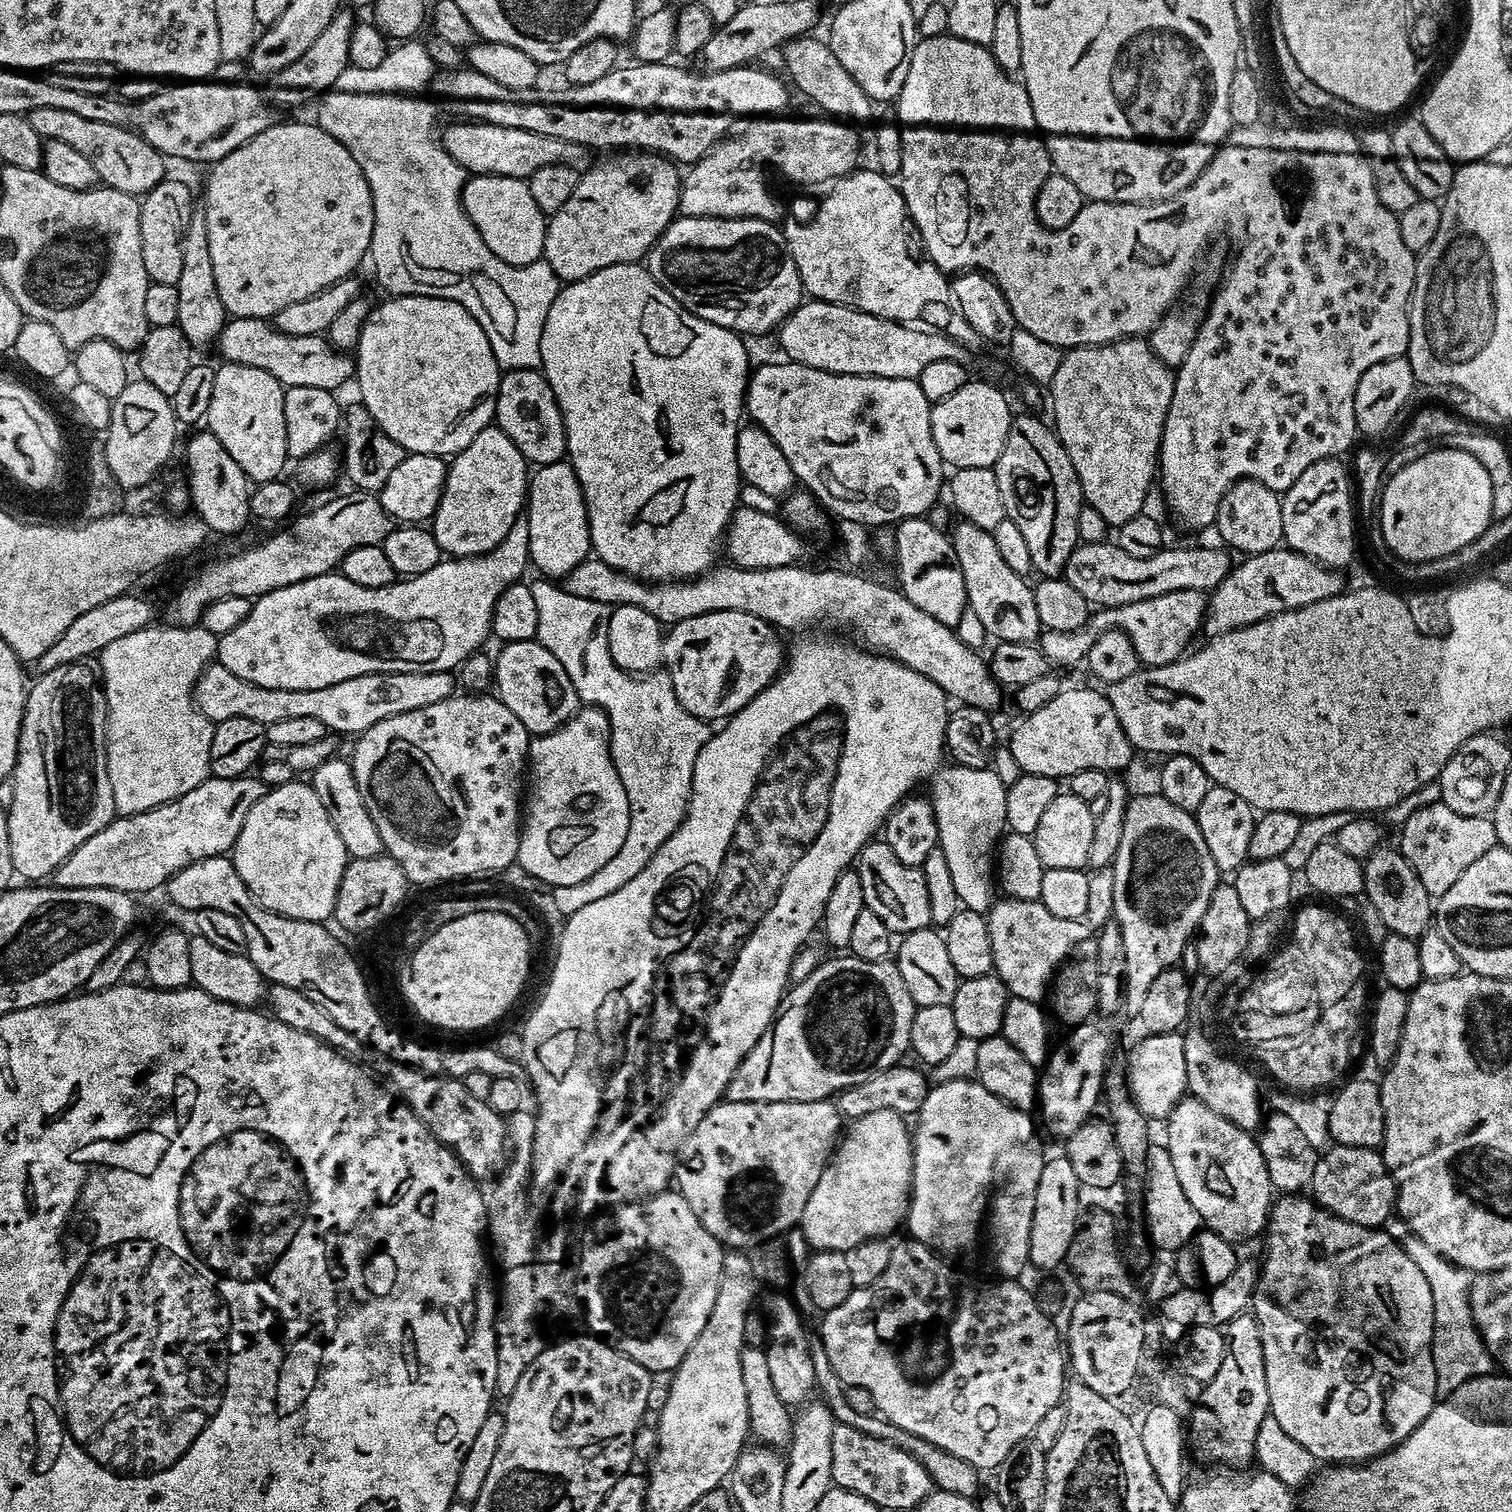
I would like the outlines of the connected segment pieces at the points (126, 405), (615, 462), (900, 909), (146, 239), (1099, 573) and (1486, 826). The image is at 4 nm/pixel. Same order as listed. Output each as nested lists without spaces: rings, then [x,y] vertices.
[[[143,378],[129,379],[126,390],[122,390],[122,394],[118,394],[118,398],[112,401],[112,417],[105,440],[106,462],[124,490],[140,488],[159,474],[160,467],[172,456],[176,428],[178,421],[171,399]]]
[[[636,262],[606,266],[586,278],[573,280],[561,287],[560,293],[556,295],[546,314],[546,326],[542,330],[540,343],[540,368],[550,382],[550,390],[554,390],[554,398],[564,419],[568,443],[566,456],[584,492],[591,551],[595,559],[606,562],[606,566],[624,572],[627,576],[635,576],[637,580],[645,582],[695,578],[709,571],[717,563],[716,551],[719,548],[721,551],[722,541],[732,522],[732,513],[741,503],[742,481],[736,457],[736,435],[740,432],[742,417],[746,412],[744,393],[748,390],[750,375],[748,348],[743,342],[745,343],[741,333],[731,332],[729,328],[722,326],[714,326],[714,322],[706,322],[683,308],[648,273],[647,267]]]
[[[873,838],[865,844],[854,864],[862,886],[865,908],[874,910],[893,934],[922,930],[932,924],[930,918],[930,894],[926,894],[926,878],[923,867],[906,866],[898,862],[894,850],[883,839]]]
[[[165,178],[158,186],[154,186],[140,200],[140,233],[142,234],[142,262],[146,262],[146,274],[151,282],[166,282],[176,284],[182,275],[182,242],[184,231],[188,229],[188,222],[192,219],[194,205],[192,192],[180,180]]]
[[[1114,542],[1077,543],[1076,549],[1073,550],[1066,562],[1062,576],[1063,579],[1070,582],[1070,586],[1074,586],[1074,590],[1078,590],[1078,594],[1082,594],[1082,598],[1088,600],[1089,605],[1100,608],[1126,606],[1130,602],[1142,602],[1147,596],[1157,596],[1174,590],[1198,590],[1207,593],[1209,590],[1217,588],[1230,571],[1227,556],[1229,553],[1223,547],[1220,548],[1172,548],[1172,546],[1165,546],[1158,554],[1154,554],[1154,558],[1134,558],[1130,554],[1126,554],[1126,550],[1122,550]]]
[[[1443,802],[1427,804],[1414,810],[1414,814],[1406,818],[1399,832],[1398,850],[1406,858],[1406,862],[1410,862],[1414,874],[1418,874],[1422,886],[1426,886],[1429,896],[1433,898],[1446,894],[1446,890],[1450,890],[1450,886],[1454,886],[1454,882],[1462,878],[1469,866],[1474,866],[1474,862],[1482,858],[1482,854],[1498,844],[1496,831],[1488,816],[1458,814]]]

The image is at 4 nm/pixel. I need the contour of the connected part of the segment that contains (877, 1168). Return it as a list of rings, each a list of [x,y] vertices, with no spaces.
[[[874,1110],[874,1114],[859,1116],[857,1120],[851,1121],[843,1133],[842,1139],[837,1143],[831,1160],[822,1170],[822,1178],[818,1178],[818,1186],[810,1194],[806,1202],[806,1210],[802,1210],[802,1218],[798,1225],[798,1231],[804,1236],[804,1241],[808,1244],[809,1249],[821,1252],[822,1250],[834,1250],[835,1252],[848,1252],[854,1246],[858,1246],[867,1240],[878,1240],[881,1238],[891,1237],[891,1232],[896,1227],[905,1223],[908,1215],[908,1202],[912,1194],[912,1138],[910,1128],[905,1117],[900,1116],[894,1110]]]

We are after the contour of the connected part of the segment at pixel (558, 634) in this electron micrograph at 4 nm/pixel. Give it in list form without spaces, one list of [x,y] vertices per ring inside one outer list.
[[[537,578],[531,581],[534,594],[534,606],[538,606],[538,630],[536,639],[558,662],[562,662],[562,670],[570,678],[574,690],[580,695],[585,705],[597,704],[608,715],[610,731],[610,747],[612,761],[618,770],[618,778],[622,778],[622,786],[626,790],[626,798],[630,805],[630,830],[626,834],[626,842],[622,842],[622,850],[602,866],[602,870],[594,870],[590,878],[578,882],[574,886],[558,886],[552,888],[552,904],[561,912],[561,917],[573,916],[582,906],[590,906],[590,902],[598,902],[598,898],[606,898],[606,894],[614,894],[620,890],[634,874],[642,874],[646,862],[654,858],[654,854],[679,828],[684,817],[688,815],[688,799],[692,797],[692,779],[694,778],[694,762],[698,762],[698,754],[702,746],[712,737],[713,729],[709,721],[700,720],[690,714],[678,702],[678,694],[674,694],[674,682],[670,682],[668,673],[653,670],[644,675],[624,672],[612,660],[608,645],[609,605],[594,602],[586,598],[571,596],[563,587],[557,586],[551,579]]]

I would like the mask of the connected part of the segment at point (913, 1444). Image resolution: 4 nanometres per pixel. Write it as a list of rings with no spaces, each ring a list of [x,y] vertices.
[[[818,1336],[809,1337],[808,1349],[810,1350],[811,1361],[814,1365],[817,1391],[822,1392],[820,1394],[821,1399],[829,1408],[836,1424],[852,1426],[856,1430],[861,1430],[864,1434],[869,1434],[874,1438],[882,1438],[883,1441],[890,1442],[891,1445],[906,1450],[918,1462],[921,1462],[922,1466],[925,1466],[927,1473],[932,1478],[933,1485],[939,1491],[958,1493],[964,1497],[975,1497],[979,1493],[979,1471],[970,1466],[969,1463],[966,1463],[964,1459],[955,1458],[954,1455],[945,1452],[941,1448],[934,1447],[932,1443],[926,1442],[925,1439],[918,1438],[917,1435],[912,1435],[909,1431],[894,1426],[893,1423],[881,1416],[858,1414],[858,1410],[851,1409],[850,1404],[846,1402],[846,1386],[841,1382],[840,1375],[830,1366],[829,1356],[826,1354],[823,1339]]]

